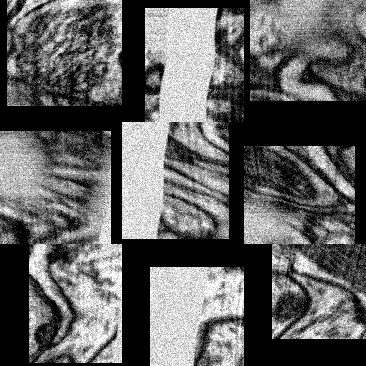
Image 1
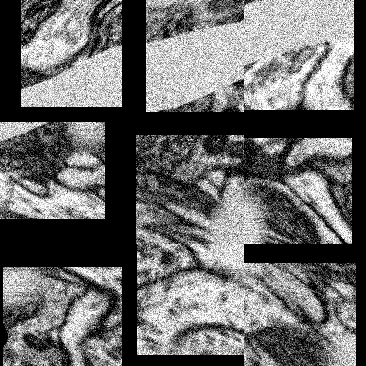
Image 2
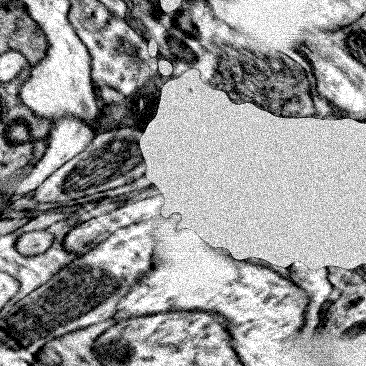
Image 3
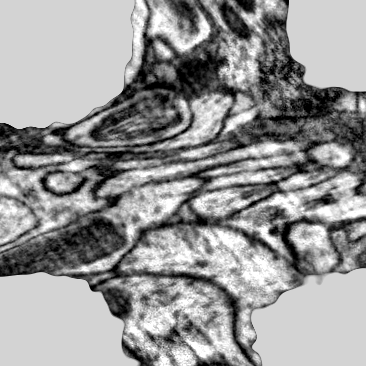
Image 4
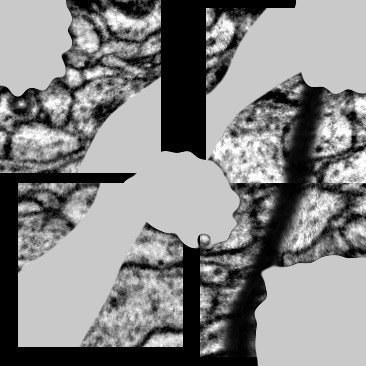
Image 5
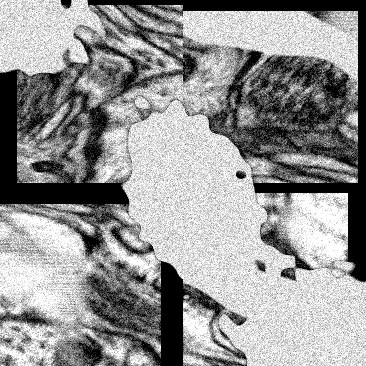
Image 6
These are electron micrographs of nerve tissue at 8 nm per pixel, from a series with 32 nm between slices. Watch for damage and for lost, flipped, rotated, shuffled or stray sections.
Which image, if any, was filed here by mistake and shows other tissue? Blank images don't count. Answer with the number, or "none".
5

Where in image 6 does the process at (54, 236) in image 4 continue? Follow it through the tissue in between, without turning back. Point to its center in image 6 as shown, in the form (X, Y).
(100, 299)

